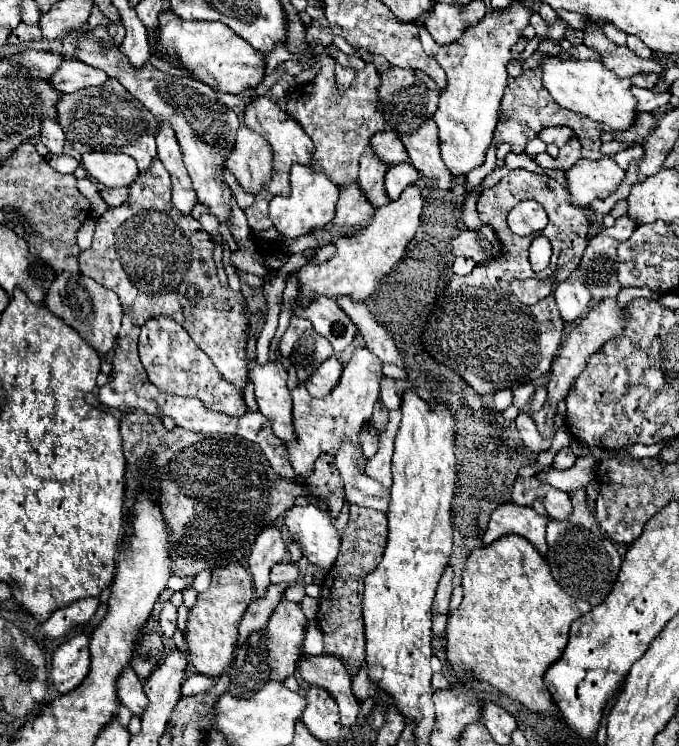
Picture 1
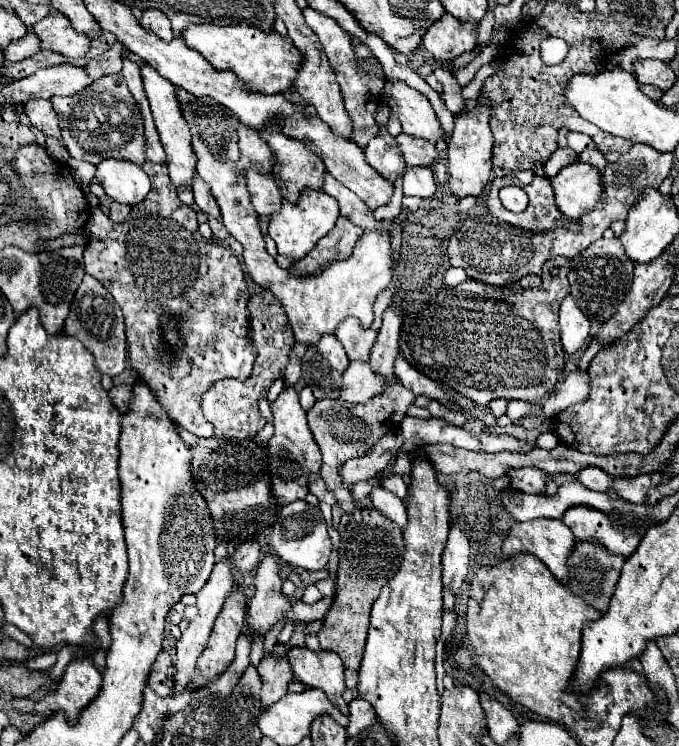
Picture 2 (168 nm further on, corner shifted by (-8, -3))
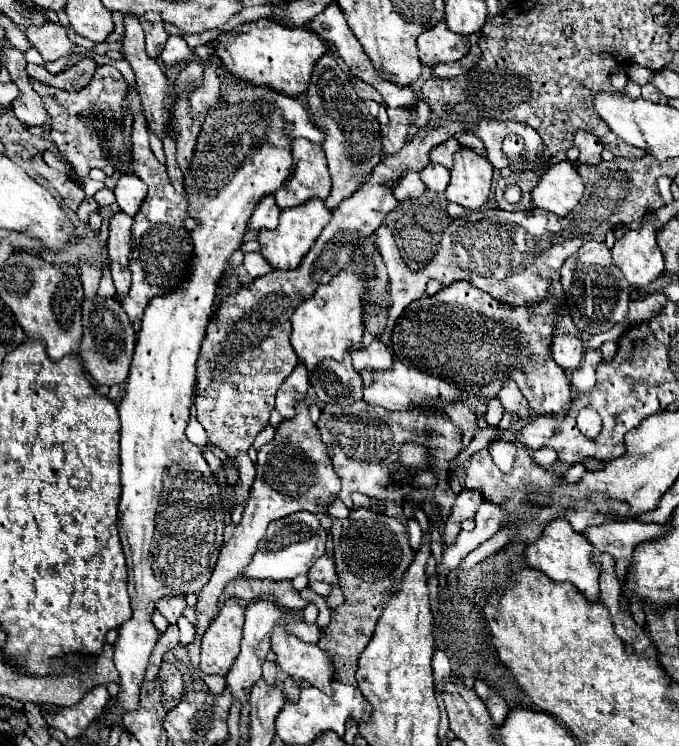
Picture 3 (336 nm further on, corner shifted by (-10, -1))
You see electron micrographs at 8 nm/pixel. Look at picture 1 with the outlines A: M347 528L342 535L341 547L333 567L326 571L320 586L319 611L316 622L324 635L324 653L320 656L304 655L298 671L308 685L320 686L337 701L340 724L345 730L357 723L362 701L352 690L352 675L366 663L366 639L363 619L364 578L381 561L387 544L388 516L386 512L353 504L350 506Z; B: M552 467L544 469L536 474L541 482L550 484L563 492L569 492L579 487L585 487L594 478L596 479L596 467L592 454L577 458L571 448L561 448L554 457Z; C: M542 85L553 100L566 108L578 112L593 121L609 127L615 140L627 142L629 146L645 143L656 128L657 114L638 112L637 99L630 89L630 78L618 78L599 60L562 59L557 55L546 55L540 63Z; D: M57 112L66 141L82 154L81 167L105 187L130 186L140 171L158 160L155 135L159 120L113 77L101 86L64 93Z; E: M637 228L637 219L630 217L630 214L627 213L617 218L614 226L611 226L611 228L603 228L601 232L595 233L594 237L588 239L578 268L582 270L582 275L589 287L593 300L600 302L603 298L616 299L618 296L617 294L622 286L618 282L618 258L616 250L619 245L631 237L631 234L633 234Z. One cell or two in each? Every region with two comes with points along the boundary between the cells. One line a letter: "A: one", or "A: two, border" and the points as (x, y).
A: two, border (323, 653), (338, 657), (352, 670)
B: two, border (578, 459), (566, 469), (552, 467)
C: two, border (638, 112), (627, 129), (611, 131)
D: two, border (82, 155), (89, 151), (126, 153), (133, 159), (140, 170)
E: one

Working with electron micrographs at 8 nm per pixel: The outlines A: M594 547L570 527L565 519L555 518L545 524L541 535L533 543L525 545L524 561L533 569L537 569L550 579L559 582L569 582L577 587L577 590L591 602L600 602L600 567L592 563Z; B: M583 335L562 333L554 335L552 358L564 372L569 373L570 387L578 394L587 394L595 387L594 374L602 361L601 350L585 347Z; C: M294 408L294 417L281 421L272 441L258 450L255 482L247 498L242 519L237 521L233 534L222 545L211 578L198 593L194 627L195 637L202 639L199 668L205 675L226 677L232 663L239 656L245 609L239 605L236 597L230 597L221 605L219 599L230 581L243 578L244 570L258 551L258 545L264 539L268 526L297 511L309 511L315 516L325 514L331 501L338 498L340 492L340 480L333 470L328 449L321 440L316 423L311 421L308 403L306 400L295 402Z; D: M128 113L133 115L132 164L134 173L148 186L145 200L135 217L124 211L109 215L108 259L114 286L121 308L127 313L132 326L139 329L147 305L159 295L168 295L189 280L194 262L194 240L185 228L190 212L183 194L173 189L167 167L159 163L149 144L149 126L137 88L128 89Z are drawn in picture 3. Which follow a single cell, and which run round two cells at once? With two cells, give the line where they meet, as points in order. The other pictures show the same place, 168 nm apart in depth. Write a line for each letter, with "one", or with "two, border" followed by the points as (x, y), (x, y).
A: one
B: two, border (585, 347), (578, 367), (569, 373)
C: two, border (221, 605), (202, 634), (202, 638)
D: two, border (134, 217), (127, 253), (130, 284), (127, 291), (118, 297)

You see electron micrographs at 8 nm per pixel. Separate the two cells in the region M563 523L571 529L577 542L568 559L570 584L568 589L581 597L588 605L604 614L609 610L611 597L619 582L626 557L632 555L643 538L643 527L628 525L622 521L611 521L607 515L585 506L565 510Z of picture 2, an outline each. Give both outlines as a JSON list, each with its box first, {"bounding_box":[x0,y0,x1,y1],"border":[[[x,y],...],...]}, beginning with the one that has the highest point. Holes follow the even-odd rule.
[{"bounding_box":[563,506,643,558],"border":[[[585,506],[565,510],[563,523],[571,529],[578,542],[596,541],[605,550],[626,558],[637,549],[643,538],[643,527],[611,521],[607,515]]]},{"bounding_box":[568,541,626,614],"border":[[[596,541],[576,542],[574,551],[568,559],[570,572],[570,584],[568,589],[577,597],[581,597],[588,605],[597,609],[598,613],[604,614],[609,610],[611,597],[619,582],[619,576],[626,558],[621,555],[614,555],[605,550]]]}]

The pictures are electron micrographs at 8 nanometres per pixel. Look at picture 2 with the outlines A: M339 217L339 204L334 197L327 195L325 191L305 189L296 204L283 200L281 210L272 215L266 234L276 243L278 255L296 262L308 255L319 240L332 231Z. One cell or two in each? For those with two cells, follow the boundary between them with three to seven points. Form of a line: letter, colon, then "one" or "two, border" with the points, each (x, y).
A: one

